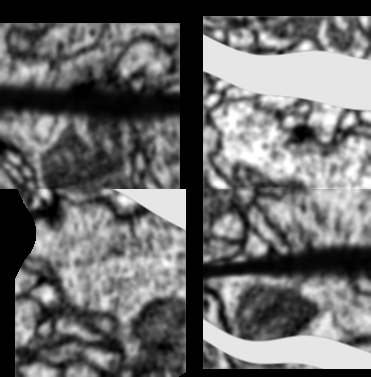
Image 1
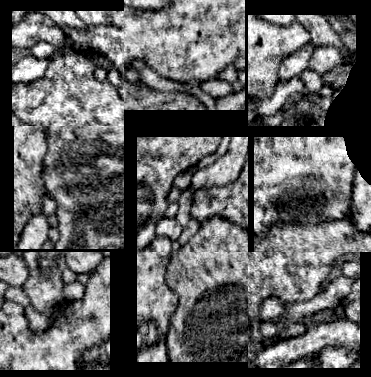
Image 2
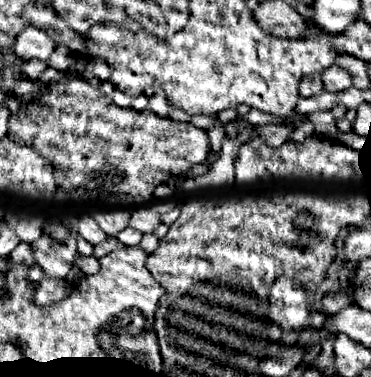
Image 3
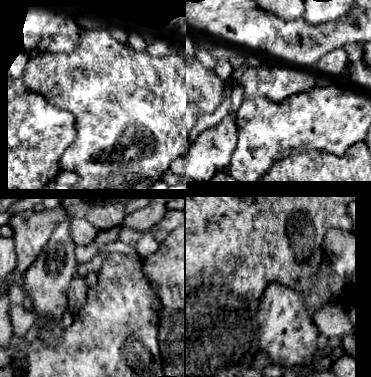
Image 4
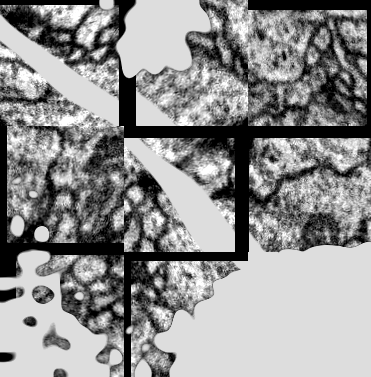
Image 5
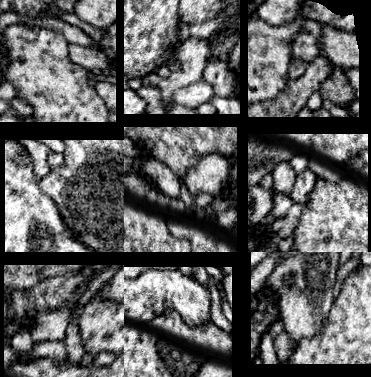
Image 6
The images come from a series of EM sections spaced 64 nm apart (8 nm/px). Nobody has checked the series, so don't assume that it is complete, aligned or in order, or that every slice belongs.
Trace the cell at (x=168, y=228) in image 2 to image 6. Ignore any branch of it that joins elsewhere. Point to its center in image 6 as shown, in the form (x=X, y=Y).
(x=304, y=185)

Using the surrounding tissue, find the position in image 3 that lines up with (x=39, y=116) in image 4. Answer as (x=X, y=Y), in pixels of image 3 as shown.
(x=29, y=169)

